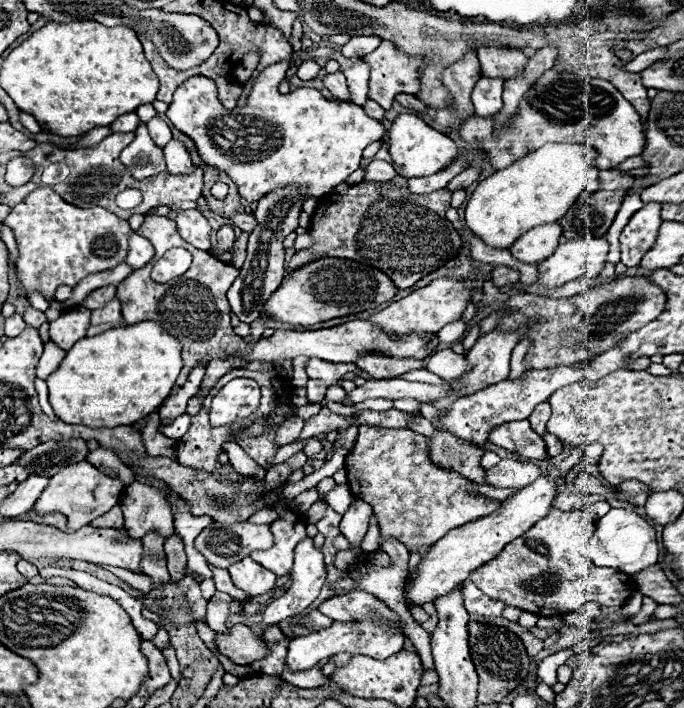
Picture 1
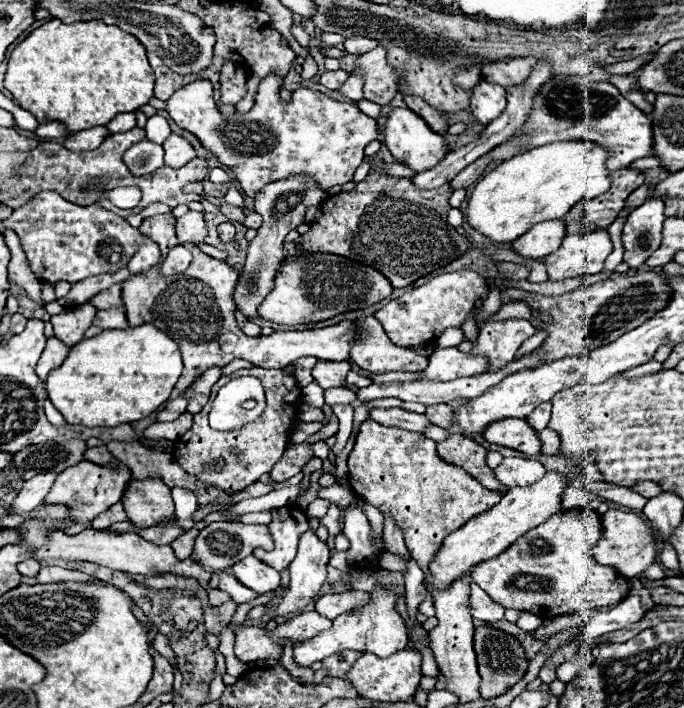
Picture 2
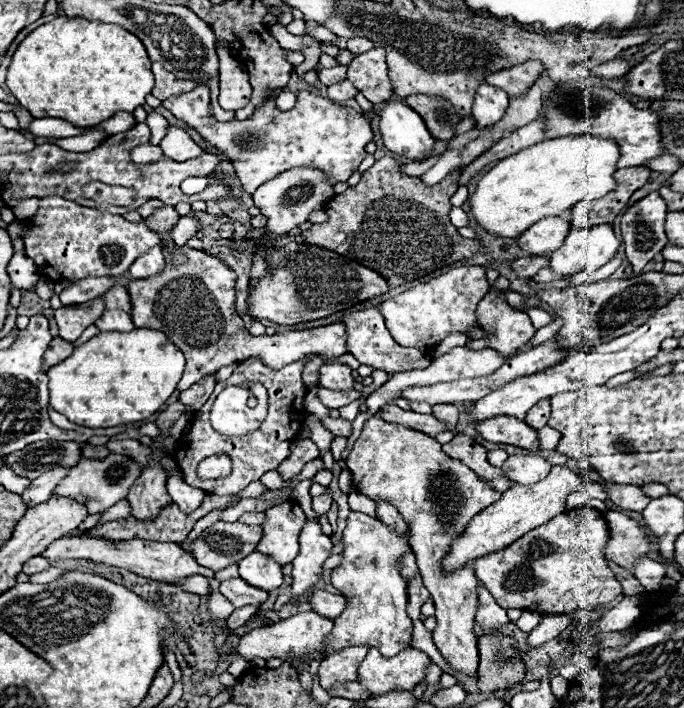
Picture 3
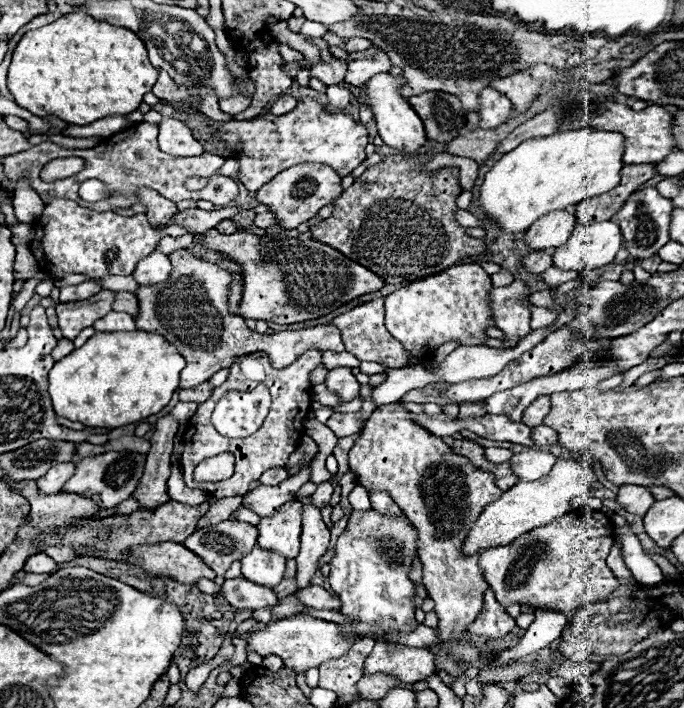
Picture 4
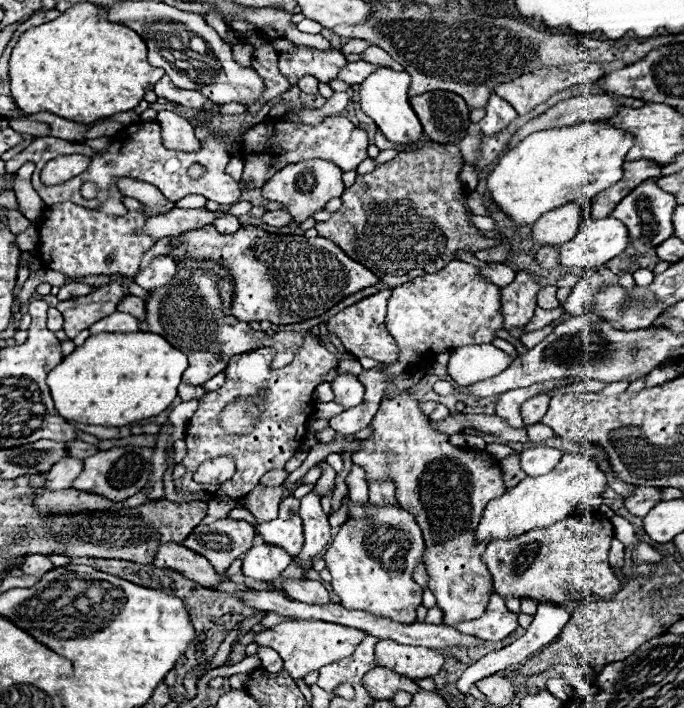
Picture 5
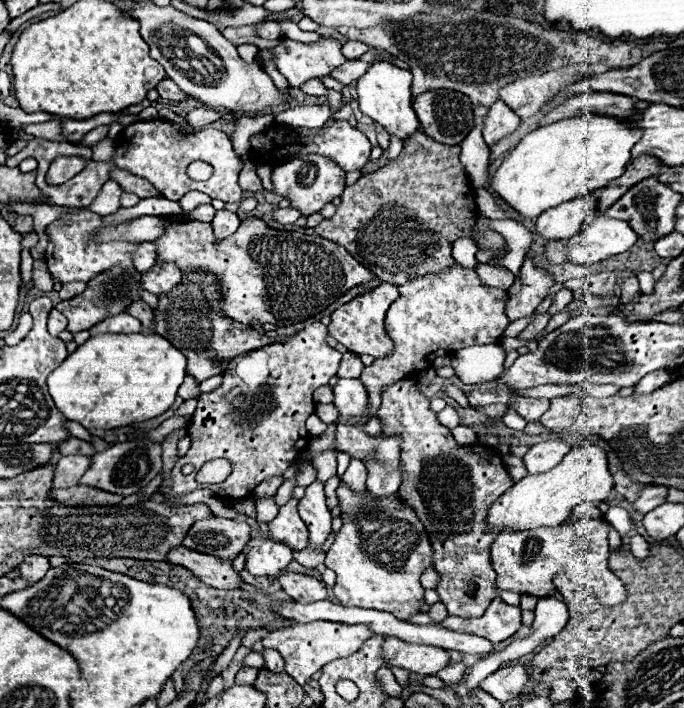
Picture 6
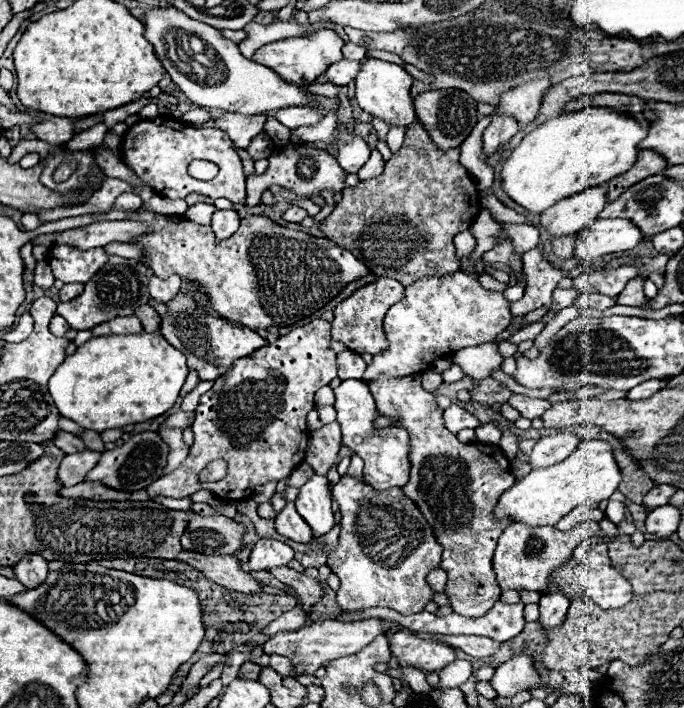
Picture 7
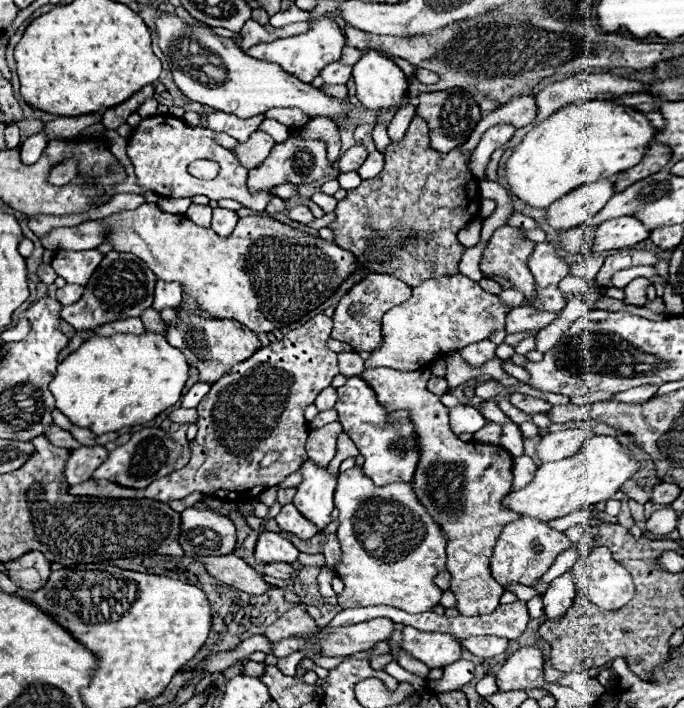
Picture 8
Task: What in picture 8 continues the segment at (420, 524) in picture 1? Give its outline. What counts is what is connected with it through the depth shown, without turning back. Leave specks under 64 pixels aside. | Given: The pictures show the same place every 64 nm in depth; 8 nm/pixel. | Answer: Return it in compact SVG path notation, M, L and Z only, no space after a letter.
M374 368L374 370L364 370L360 374L360 378L366 380L370 384L370 388L374 388L378 400L384 406L388 406L390 410L404 410L404 408L410 410L410 420L416 426L416 434L418 434L420 450L422 450L412 486L418 494L420 502L428 508L430 516L442 526L442 530L448 536L446 552L448 552L448 572L452 574L450 590L456 594L458 612L462 616L490 614L490 612L494 612L494 608L498 608L504 588L492 578L488 558L494 548L496 536L502 532L502 528L506 524L522 518L522 514L518 514L502 504L502 500L510 494L510 488L512 488L512 456L502 446L462 442L458 436L454 436L454 432L450 432L450 424L448 424L448 408L440 402L440 396L426 390L426 382L430 380L430 376L432 376L430 370L398 372L394 368Z

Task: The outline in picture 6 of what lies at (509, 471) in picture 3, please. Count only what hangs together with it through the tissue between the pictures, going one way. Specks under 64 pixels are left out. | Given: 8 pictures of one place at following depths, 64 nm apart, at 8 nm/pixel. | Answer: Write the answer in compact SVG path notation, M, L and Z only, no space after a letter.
M546 440L546 442L538 442L524 456L526 470L530 474L546 472L546 470L558 466L562 462L562 458L566 456L566 452L570 452L570 450L572 450L572 446L566 440Z

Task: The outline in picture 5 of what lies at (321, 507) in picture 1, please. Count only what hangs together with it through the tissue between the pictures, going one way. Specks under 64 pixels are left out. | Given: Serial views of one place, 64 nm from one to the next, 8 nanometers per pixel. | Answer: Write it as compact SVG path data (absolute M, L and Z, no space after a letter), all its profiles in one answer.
M322 460L322 462L320 462L320 468L322 468L322 476L320 476L320 478L318 478L318 482L316 482L316 490L318 490L318 494L320 494L320 496L324 496L324 494L330 490L330 486L334 484L336 470L334 470L326 460Z

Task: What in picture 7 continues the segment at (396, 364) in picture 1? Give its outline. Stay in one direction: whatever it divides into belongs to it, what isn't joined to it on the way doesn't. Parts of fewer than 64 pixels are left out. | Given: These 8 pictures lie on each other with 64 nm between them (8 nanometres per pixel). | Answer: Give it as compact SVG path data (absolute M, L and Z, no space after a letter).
M376 278L374 282L358 288L350 298L346 298L334 308L332 340L346 344L352 352L358 352L358 354L364 354L364 352L378 354L386 350L388 342L382 330L382 318L392 304L402 300L402 296L404 296L404 286L398 284L398 280L394 278Z

